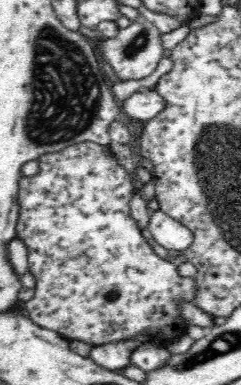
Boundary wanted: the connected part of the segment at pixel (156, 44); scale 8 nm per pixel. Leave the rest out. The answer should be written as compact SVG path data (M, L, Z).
M143 18L135 20L128 27L120 29L119 35L115 39L102 39L100 42L101 53L113 71L123 81L127 79L143 79L148 75L153 74L157 69L157 66L164 58L162 34L159 32L159 28L155 24L151 24L151 21Z

